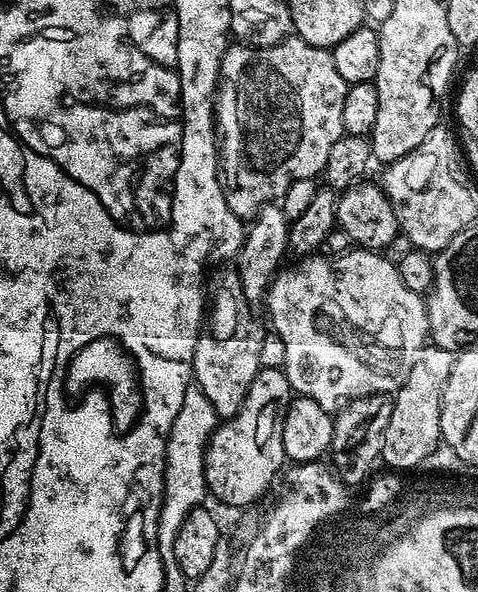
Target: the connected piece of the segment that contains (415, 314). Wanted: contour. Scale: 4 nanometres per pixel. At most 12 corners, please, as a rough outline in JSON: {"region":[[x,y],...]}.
{"region":[[376,251],[282,266],[283,370],[330,413],[393,395],[425,299]]}

